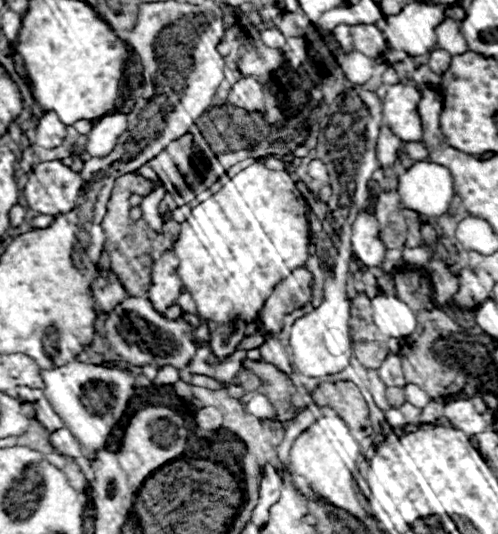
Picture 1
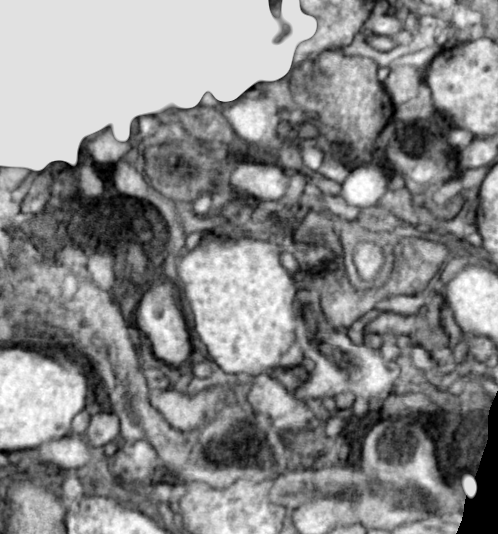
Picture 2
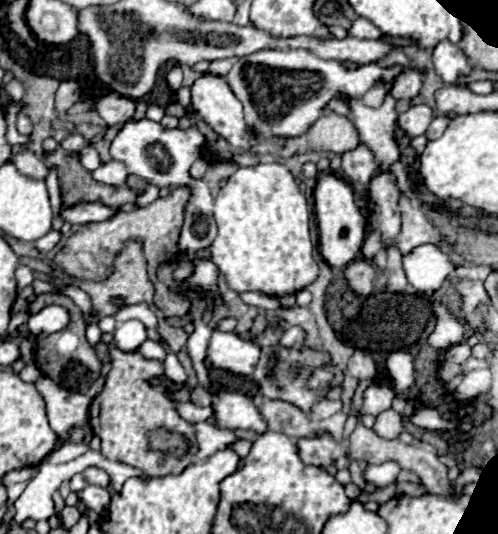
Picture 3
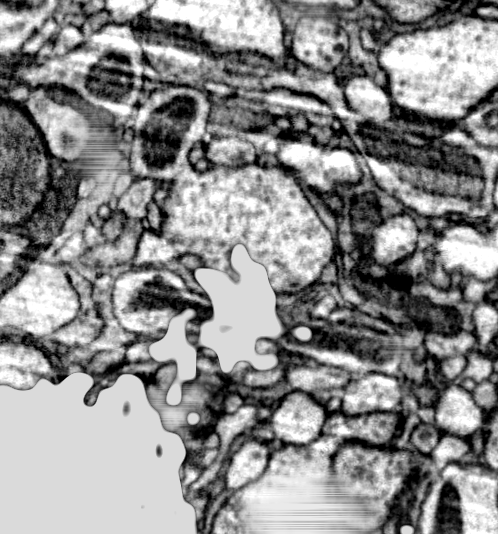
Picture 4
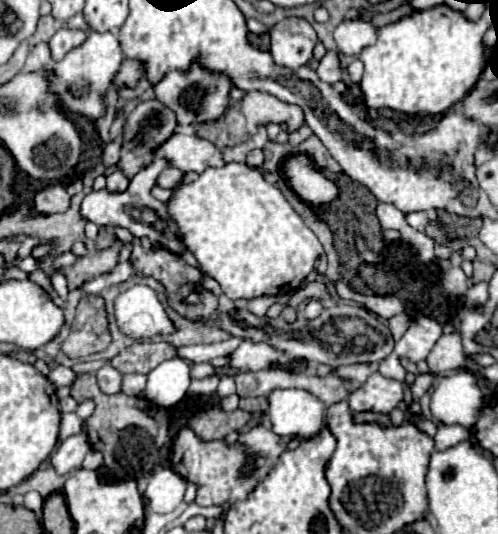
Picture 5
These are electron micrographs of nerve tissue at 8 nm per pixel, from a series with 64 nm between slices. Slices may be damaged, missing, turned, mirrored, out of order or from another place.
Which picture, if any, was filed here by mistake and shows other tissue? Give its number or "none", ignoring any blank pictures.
none

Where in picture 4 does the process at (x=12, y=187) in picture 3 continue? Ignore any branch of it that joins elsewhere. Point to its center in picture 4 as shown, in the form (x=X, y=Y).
(x=44, y=300)

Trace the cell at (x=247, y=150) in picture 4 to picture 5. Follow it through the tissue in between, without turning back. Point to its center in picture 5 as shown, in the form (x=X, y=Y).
(x=186, y=152)

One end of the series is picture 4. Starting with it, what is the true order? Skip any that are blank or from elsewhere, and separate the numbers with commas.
4, 1, 5, 2, 3

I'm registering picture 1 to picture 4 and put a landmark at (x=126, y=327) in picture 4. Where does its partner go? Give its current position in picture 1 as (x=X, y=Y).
(x=348, y=365)

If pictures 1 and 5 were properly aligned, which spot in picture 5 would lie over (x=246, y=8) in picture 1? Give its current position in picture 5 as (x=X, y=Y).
(x=474, y=235)

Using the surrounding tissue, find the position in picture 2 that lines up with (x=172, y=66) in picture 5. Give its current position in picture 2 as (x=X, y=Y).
(x=254, y=482)

